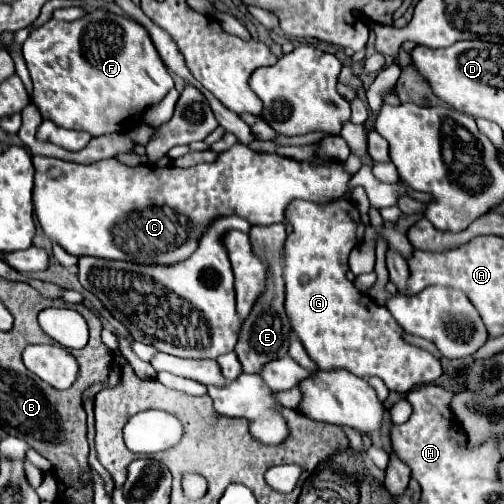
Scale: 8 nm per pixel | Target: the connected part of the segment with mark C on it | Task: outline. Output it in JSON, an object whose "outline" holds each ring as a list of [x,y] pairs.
{"outline":[[[236,144],[230,150],[222,152],[218,156],[216,162],[212,164],[198,164],[192,168],[154,168],[154,166],[126,166],[122,162],[118,162],[116,158],[108,158],[108,160],[98,160],[92,164],[74,164],[74,162],[64,162],[58,158],[46,158],[46,156],[34,156],[34,168],[36,168],[36,180],[34,180],[34,212],[36,218],[44,230],[44,234],[58,246],[62,246],[68,254],[74,256],[98,256],[98,258],[112,258],[112,260],[130,260],[130,262],[140,262],[140,264],[174,264],[180,260],[186,260],[198,246],[198,238],[202,236],[202,232],[206,230],[206,226],[224,214],[238,214],[242,218],[246,218],[250,224],[258,224],[258,226],[270,226],[274,222],[284,222],[284,210],[288,206],[290,200],[294,198],[302,198],[302,200],[310,200],[310,202],[318,202],[318,204],[326,204],[330,200],[340,198],[346,190],[348,190],[348,180],[350,174],[344,172],[340,162],[330,162],[326,166],[310,166],[306,162],[296,162],[290,158],[284,158],[280,154],[260,154],[250,150],[244,144]]]}

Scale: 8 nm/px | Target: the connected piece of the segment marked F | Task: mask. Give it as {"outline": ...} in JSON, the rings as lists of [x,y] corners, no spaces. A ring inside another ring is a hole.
{"outline":[[[104,8],[90,10],[74,22],[58,22],[54,18],[48,20],[30,32],[22,52],[34,84],[32,102],[40,110],[42,118],[68,130],[84,130],[90,136],[132,130],[142,122],[144,112],[158,104],[174,88],[174,80],[156,52],[148,32],[138,22]]]}

